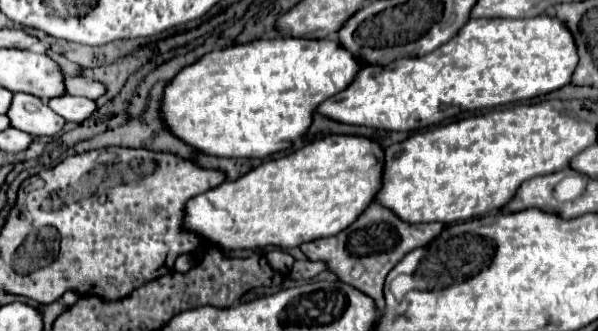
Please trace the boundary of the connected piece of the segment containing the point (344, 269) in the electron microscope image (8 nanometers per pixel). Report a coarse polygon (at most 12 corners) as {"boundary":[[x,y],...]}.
{"boundary":[[372,203],[300,249],[384,309],[390,269],[444,225]]}

